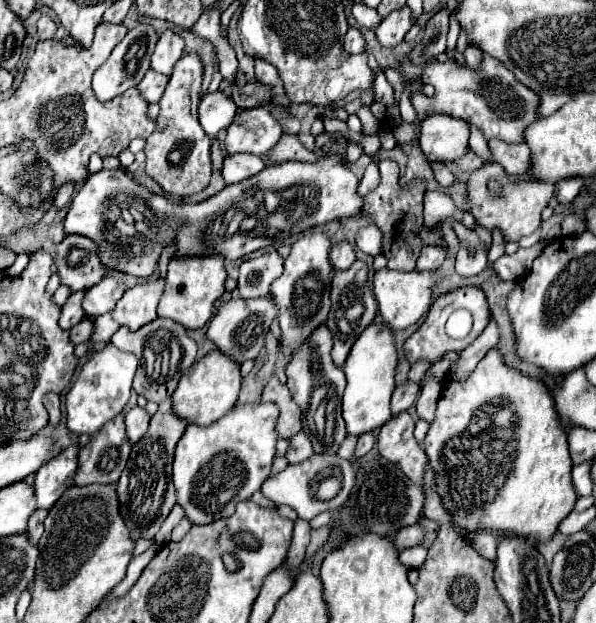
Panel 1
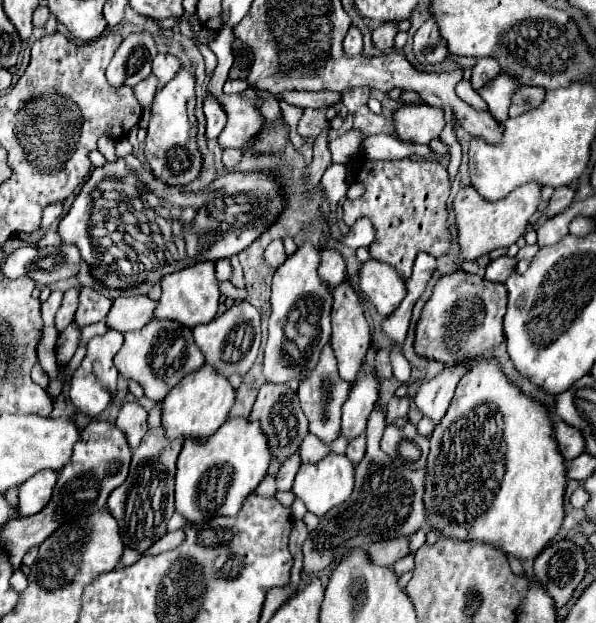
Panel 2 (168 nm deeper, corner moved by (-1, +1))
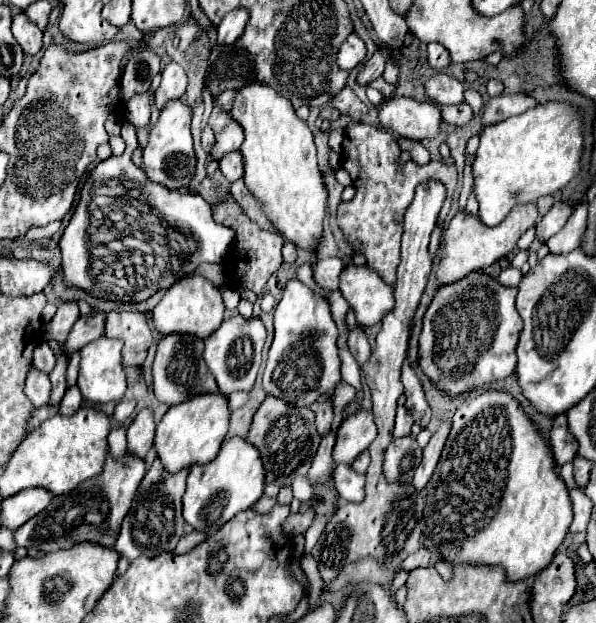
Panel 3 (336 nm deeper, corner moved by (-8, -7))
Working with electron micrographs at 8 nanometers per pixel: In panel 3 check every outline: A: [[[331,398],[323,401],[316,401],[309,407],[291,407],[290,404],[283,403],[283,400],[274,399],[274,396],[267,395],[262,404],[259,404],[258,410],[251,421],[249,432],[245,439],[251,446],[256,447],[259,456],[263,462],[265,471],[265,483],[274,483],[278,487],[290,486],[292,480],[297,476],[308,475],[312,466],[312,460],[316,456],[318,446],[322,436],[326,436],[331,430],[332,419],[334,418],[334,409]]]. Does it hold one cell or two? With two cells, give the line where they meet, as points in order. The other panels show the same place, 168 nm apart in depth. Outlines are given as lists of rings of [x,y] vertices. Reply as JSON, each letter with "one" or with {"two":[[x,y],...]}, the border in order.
{"A":{"two":[[309,406],[314,415],[315,430],[321,436]]}}

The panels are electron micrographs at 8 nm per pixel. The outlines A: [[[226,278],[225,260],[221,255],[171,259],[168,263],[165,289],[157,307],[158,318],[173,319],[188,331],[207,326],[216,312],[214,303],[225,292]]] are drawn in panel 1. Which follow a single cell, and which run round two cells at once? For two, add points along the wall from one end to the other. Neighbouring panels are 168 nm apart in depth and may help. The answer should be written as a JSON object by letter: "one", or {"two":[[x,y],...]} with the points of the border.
{"A":"one"}

